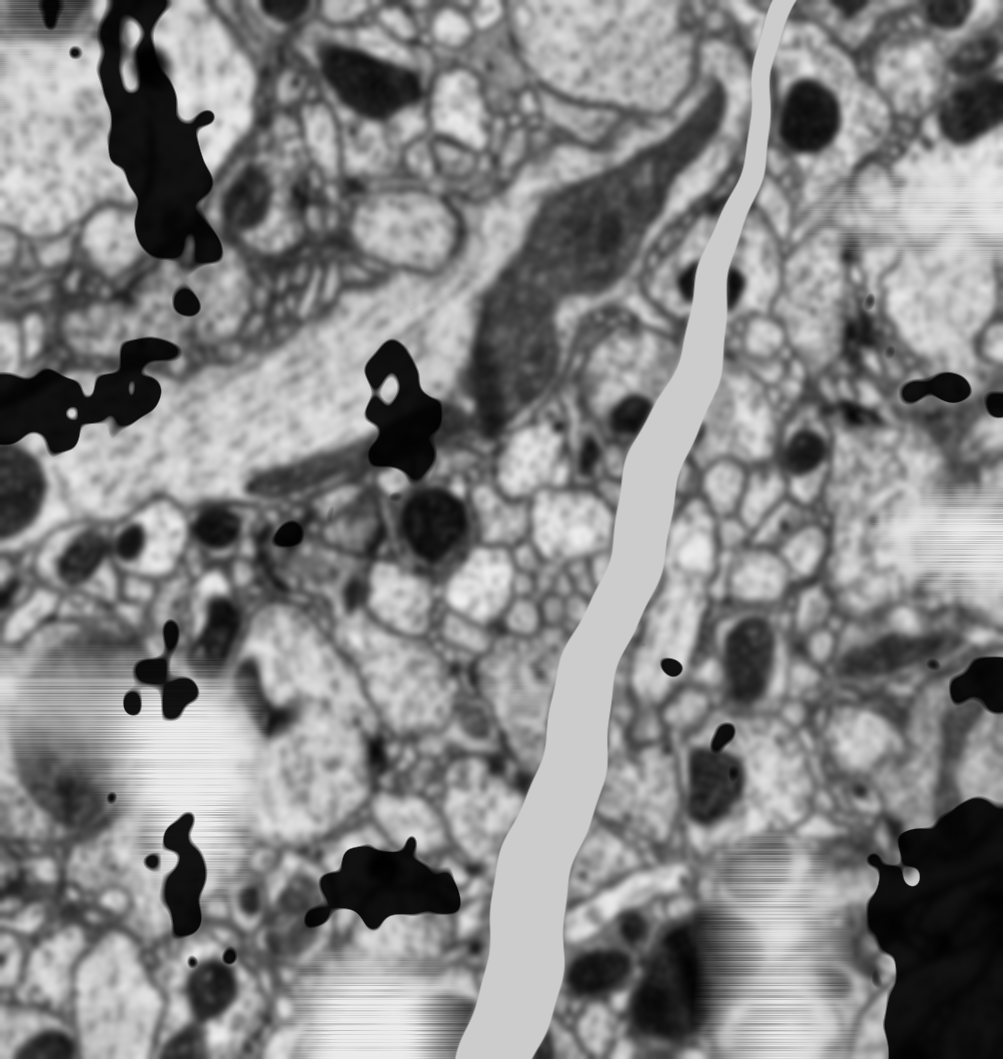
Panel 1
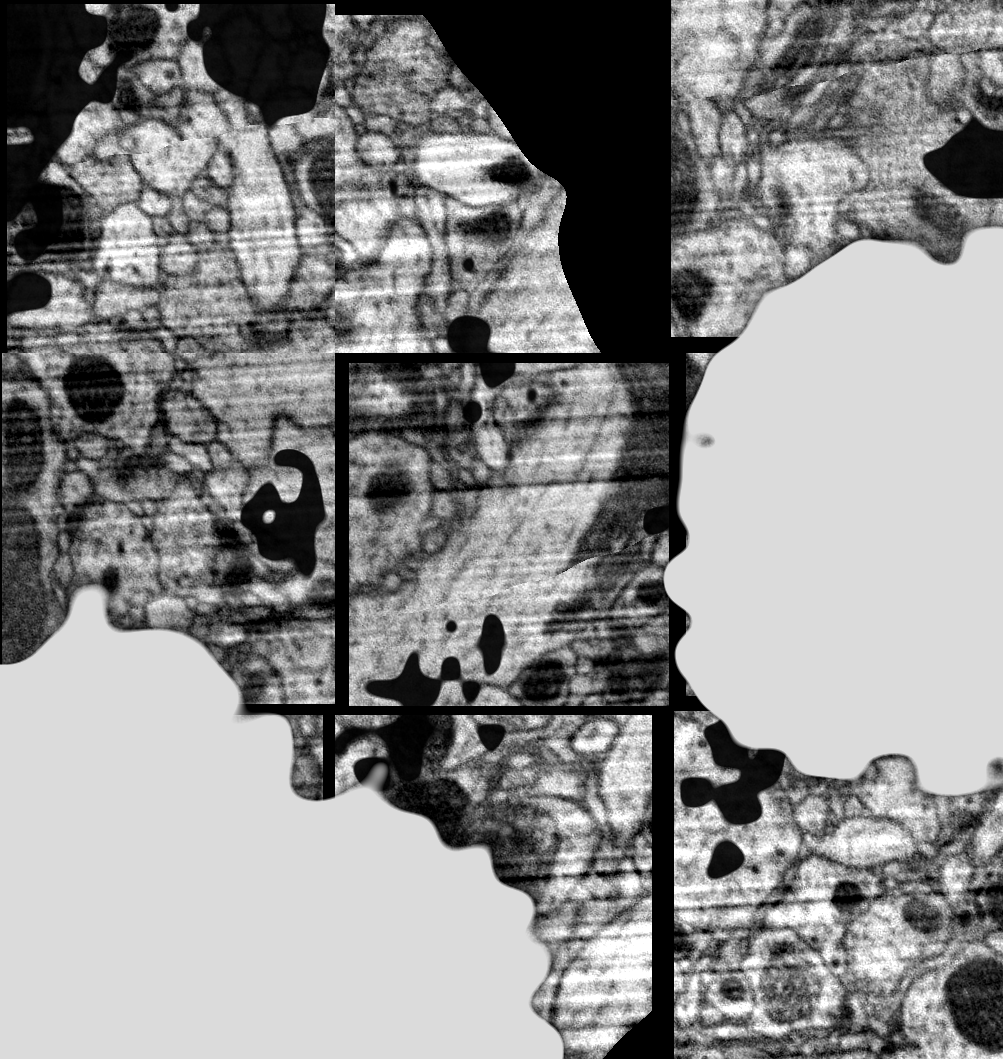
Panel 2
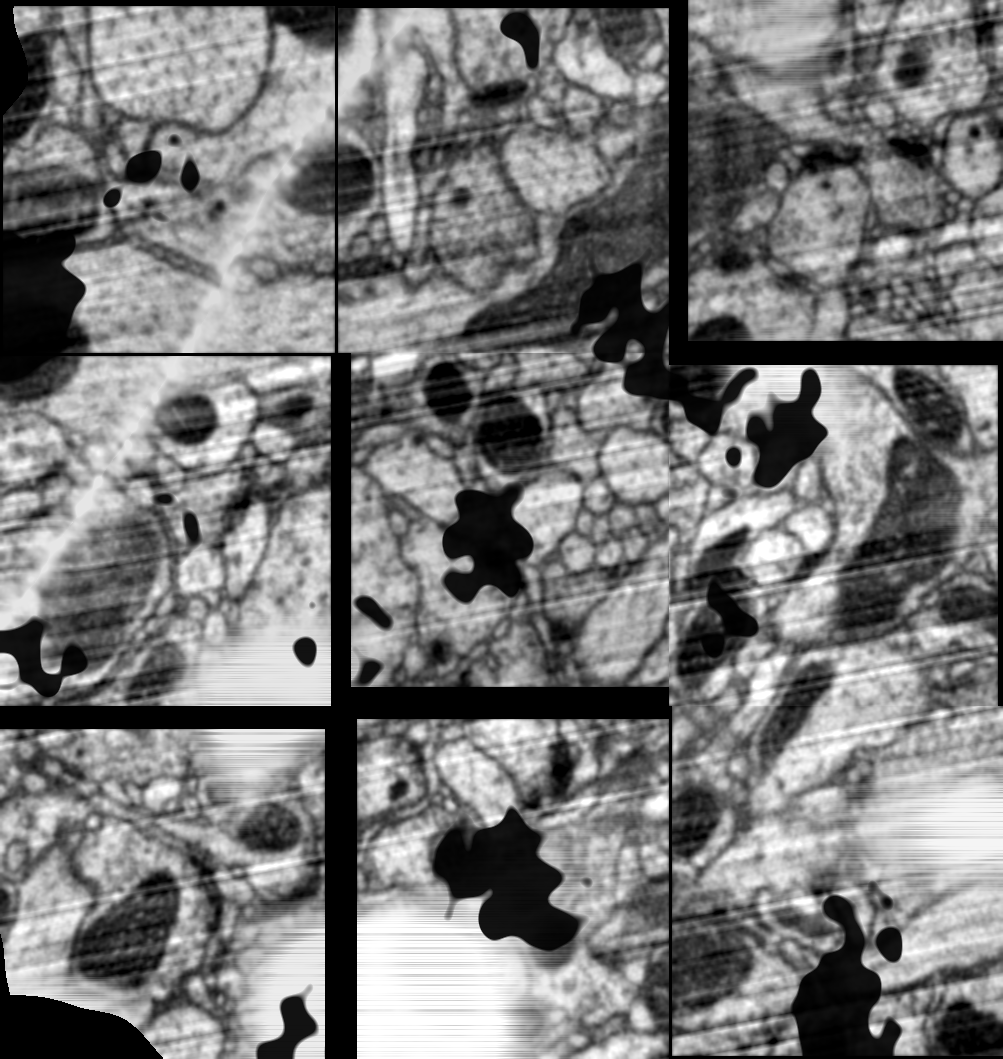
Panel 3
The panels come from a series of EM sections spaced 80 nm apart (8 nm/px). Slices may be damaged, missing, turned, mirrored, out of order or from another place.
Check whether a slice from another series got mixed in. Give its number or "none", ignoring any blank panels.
none

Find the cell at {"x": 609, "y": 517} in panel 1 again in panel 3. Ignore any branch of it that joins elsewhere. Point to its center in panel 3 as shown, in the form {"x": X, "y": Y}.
{"x": 641, "y": 467}

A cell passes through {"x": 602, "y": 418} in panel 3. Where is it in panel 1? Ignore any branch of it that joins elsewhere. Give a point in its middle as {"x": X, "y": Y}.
{"x": 537, "y": 456}

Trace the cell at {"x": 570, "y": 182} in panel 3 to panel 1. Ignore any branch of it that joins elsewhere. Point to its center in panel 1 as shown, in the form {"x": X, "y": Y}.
{"x": 411, "y": 229}

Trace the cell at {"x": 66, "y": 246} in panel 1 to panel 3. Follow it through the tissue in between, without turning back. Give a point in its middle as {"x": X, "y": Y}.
{"x": 135, "y": 135}

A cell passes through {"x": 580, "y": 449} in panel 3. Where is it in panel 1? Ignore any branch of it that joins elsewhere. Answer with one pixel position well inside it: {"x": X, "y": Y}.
{"x": 503, "y": 522}

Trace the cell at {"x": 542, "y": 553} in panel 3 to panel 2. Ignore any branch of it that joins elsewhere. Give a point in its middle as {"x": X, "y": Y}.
{"x": 130, "y": 250}

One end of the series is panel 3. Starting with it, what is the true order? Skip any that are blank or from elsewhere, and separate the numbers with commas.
3, 2, 1

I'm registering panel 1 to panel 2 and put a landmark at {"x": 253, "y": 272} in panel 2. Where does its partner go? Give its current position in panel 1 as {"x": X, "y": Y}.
{"x": 638, "y": 693}

